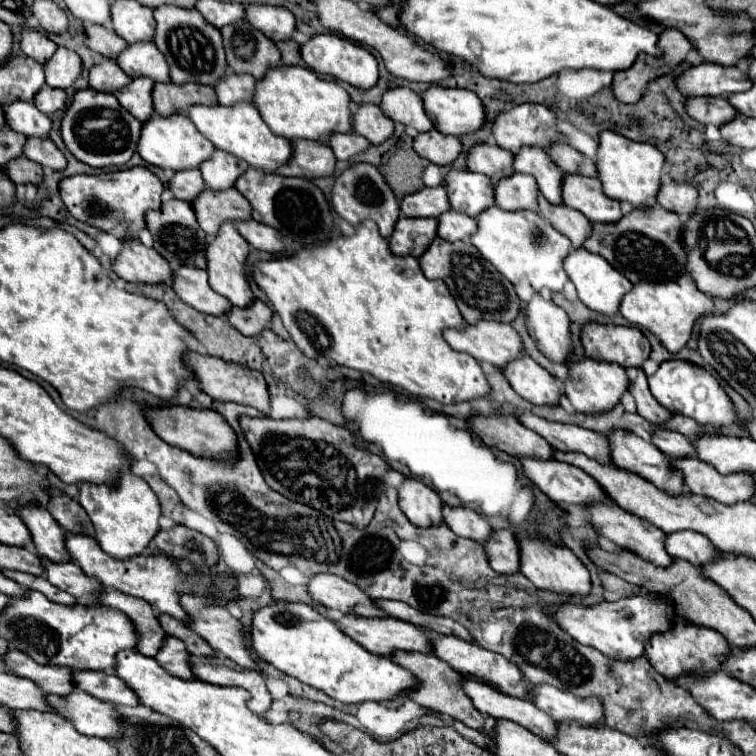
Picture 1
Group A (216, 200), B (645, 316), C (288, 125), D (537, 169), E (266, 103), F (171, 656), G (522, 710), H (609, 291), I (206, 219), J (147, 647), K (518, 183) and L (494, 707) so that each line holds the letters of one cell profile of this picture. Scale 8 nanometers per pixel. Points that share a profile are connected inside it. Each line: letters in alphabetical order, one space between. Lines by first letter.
A I
B
C E
D
F
G L
H
J
K

